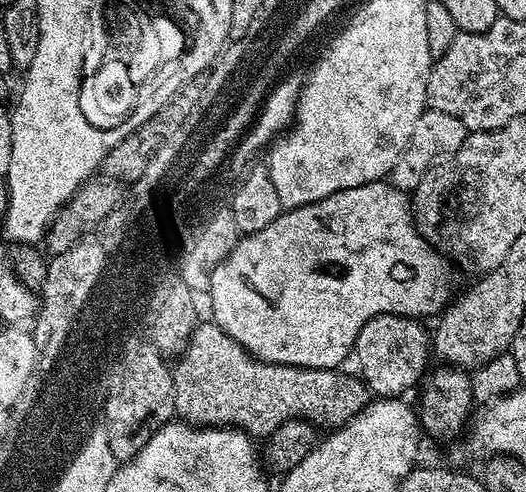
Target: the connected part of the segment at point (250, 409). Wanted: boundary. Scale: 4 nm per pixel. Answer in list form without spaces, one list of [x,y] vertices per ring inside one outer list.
[[[213,320],[198,323],[190,336],[186,349],[173,362],[174,411],[185,424],[199,427],[229,427],[241,429],[255,439],[269,437],[276,427],[289,421],[309,421],[315,427],[341,427],[347,425],[368,403],[368,390],[357,376],[337,373],[337,368],[305,369],[295,365],[277,365],[259,361],[232,335],[228,335]]]

